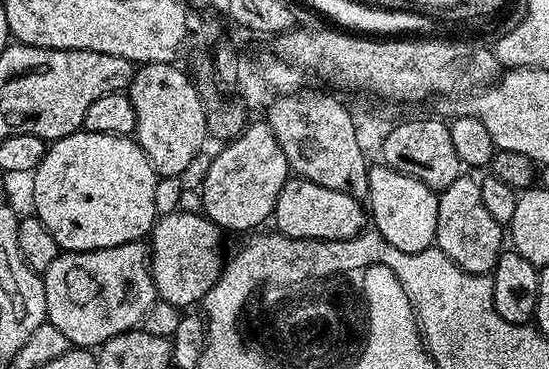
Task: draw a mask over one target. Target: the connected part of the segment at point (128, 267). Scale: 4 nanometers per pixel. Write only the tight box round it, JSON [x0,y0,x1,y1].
[43,242,158,349]

